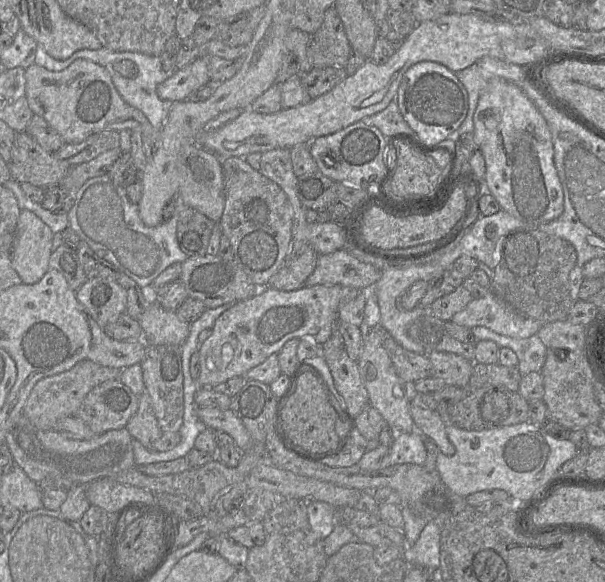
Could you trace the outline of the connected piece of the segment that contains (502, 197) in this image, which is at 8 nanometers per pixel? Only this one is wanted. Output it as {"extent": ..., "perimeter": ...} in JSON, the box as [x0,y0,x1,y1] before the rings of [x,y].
{"extent":[473,78,564,226],"perimeter":[[[493,78],[479,98],[473,122],[474,139],[486,164],[485,192],[496,198],[502,210],[528,224],[540,226],[557,219],[564,210],[564,195],[554,164],[552,136],[546,120],[528,96],[515,84]]]}

